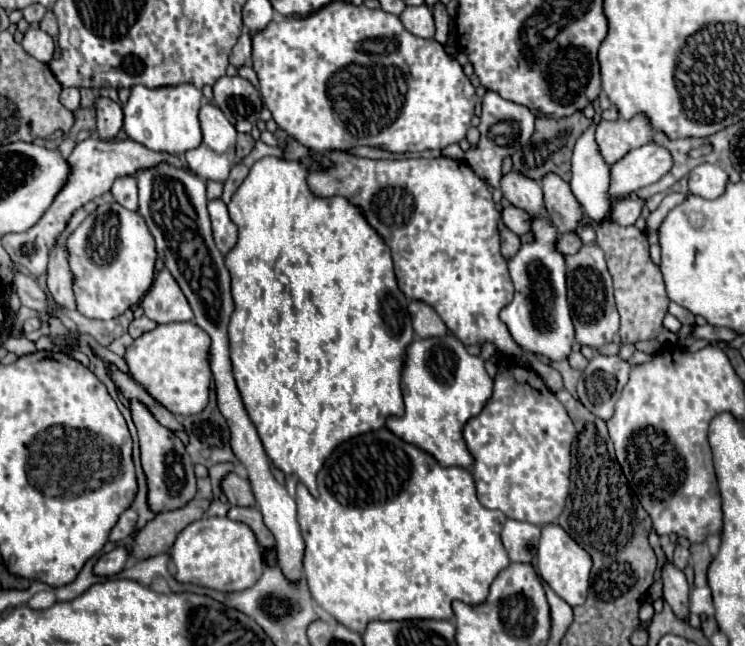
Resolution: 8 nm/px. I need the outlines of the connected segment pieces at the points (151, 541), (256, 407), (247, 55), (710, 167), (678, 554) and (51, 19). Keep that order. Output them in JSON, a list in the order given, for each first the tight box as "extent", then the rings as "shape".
[{"extent":[131,496,209,560],"shape":[[[195,496],[193,502],[187,502],[185,506],[181,506],[181,510],[157,514],[151,522],[147,522],[147,526],[135,538],[131,556],[143,560],[143,558],[157,556],[159,552],[161,554],[169,552],[177,534],[191,522],[203,518],[207,508],[209,508],[209,500]]]},{"extent":[225,156,413,498],"shape":[[[265,156],[251,166],[247,178],[237,188],[237,192],[229,202],[229,214],[239,228],[239,238],[233,250],[229,250],[229,254],[225,256],[225,266],[231,272],[231,294],[235,302],[235,310],[229,322],[231,364],[233,364],[233,378],[241,392],[245,410],[251,422],[255,424],[259,438],[265,446],[265,452],[273,460],[273,464],[281,468],[285,474],[295,474],[317,498],[315,476],[321,470],[323,462],[329,458],[329,454],[341,442],[357,434],[383,428],[387,416],[391,414],[399,414],[399,416],[403,414],[405,406],[403,406],[403,394],[401,394],[401,370],[403,370],[405,348],[413,340],[413,328],[411,328],[411,316],[407,312],[409,300],[397,286],[389,246],[385,244],[381,234],[377,234],[377,230],[373,230],[373,226],[365,222],[365,216],[361,214],[359,206],[351,204],[343,196],[329,196],[329,198],[315,196],[307,186],[309,172],[311,168],[305,162],[285,160],[275,156]]]},{"extent":[229,30,251,68],"shape":[[[243,30],[243,34],[239,36],[231,56],[229,56],[229,64],[241,68],[241,66],[251,66],[251,34],[249,30]]]},{"extent":[689,164,729,198],"shape":[[[701,164],[689,174],[689,192],[701,198],[719,198],[729,182],[727,172],[717,164]]]},{"extent":[673,544,689,570],"shape":[[[677,544],[677,546],[675,546],[675,552],[673,552],[673,562],[675,562],[675,566],[683,570],[683,568],[687,566],[687,560],[689,560],[689,550],[687,550],[685,546]]]},{"extent":[39,10,59,38],"shape":[[[49,10],[47,14],[45,14],[45,18],[39,22],[39,28],[43,30],[43,32],[47,32],[49,36],[53,36],[53,38],[57,38],[57,34],[59,34],[59,28],[57,28],[57,20],[55,20],[55,14]]]}]

